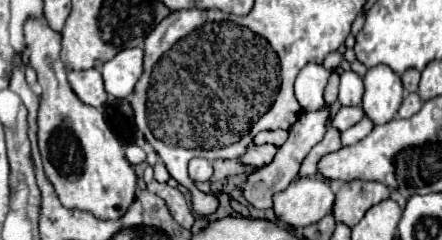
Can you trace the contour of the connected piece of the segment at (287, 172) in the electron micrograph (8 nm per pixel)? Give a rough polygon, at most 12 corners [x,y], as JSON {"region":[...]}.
{"region":[[330,107],[306,111],[274,161],[254,171],[244,197],[270,209],[324,137]]}

